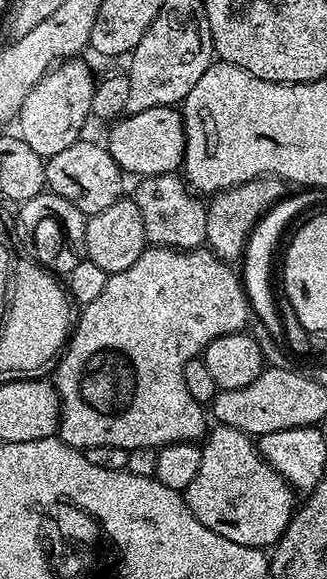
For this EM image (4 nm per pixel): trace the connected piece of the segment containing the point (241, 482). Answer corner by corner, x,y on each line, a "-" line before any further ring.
216,425
206,435
201,446
201,468
182,495
193,516
209,532
217,532
233,544
260,548
274,547
297,509
296,491
259,455
252,435
229,426

